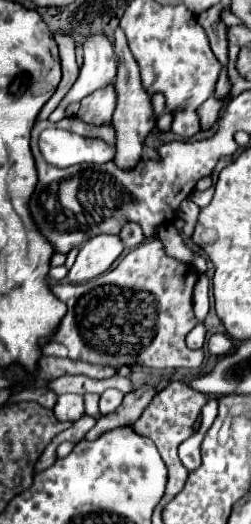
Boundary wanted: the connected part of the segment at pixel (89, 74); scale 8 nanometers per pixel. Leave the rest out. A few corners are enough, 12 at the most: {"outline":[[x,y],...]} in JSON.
{"outline":[[91,35],[85,63],[51,121],[77,103],[115,79],[117,63],[107,35]]}

